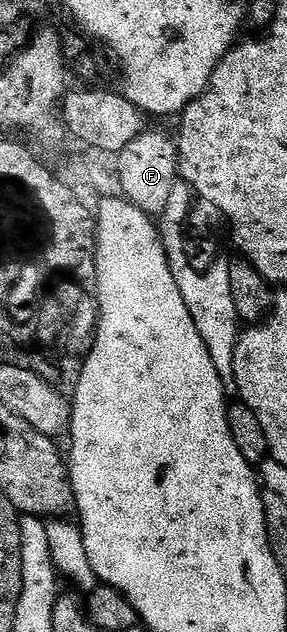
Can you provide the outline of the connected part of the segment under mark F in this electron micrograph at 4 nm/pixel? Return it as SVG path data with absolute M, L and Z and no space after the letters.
M145 129L120 155L115 166L117 170L119 193L133 202L139 210L149 216L163 214L170 192L178 181L178 151L173 135L163 134L160 130Z

